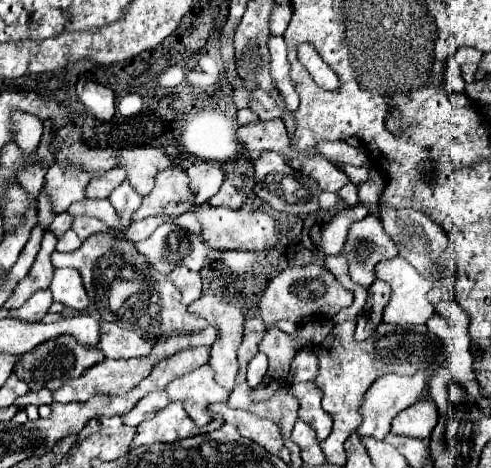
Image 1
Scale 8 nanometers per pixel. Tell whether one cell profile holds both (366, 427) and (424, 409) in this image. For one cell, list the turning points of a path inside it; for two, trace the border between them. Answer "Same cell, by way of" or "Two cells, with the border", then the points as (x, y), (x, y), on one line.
Two cells, with the border (391, 432), (391, 424), (394, 420), (394, 417), (398, 415), (400, 411), (405, 411), (408, 407), (414, 405), (416, 402), (423, 399)

